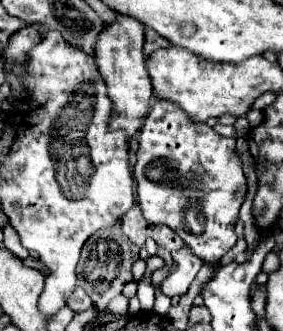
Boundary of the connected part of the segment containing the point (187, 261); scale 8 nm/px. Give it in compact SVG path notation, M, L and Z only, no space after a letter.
M183 247L183 251L179 249L177 253L173 253L173 261L175 261L175 269L171 271L171 275L161 283L161 291L167 297L175 297L175 295L185 295L189 285L193 283L195 275L201 269L201 259L195 257L191 253L189 247Z

